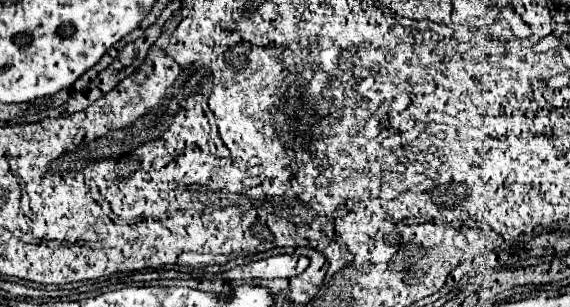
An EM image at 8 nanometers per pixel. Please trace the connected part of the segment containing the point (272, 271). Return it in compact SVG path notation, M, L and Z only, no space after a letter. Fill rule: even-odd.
M282 254L282 256L250 262L240 270L244 280L274 280L274 278L294 278L302 274L306 268L308 268L308 258Z

